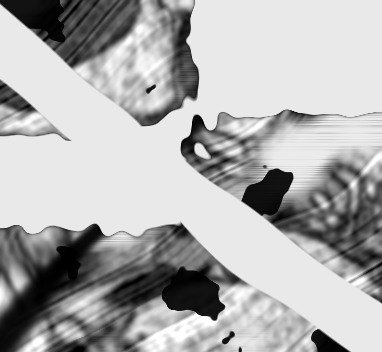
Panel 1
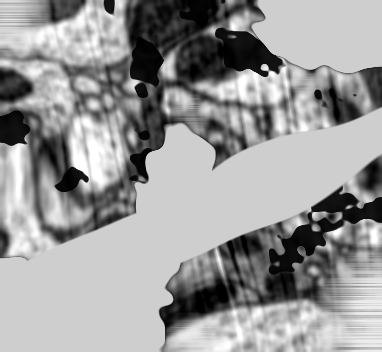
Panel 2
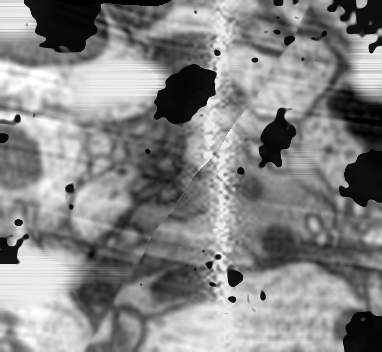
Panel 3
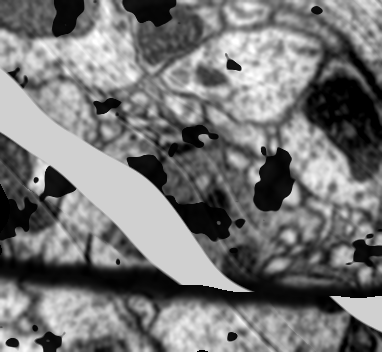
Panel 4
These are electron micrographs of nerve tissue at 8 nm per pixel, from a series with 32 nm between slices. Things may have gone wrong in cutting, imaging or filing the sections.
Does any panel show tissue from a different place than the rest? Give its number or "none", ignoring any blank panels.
none

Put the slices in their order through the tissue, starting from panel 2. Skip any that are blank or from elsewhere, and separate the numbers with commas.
2, 3, 1, 4

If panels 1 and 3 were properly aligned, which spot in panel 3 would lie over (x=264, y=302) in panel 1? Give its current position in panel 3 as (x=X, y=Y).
(x=286, y=283)

